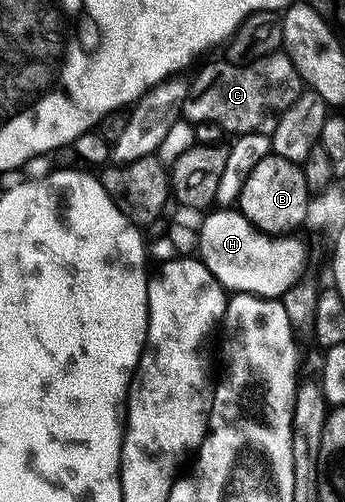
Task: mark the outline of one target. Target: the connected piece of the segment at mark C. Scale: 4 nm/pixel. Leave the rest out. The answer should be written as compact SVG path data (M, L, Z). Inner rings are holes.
M285 52L265 54L254 62L210 62L189 83L187 96L180 103L181 117L193 124L212 121L227 135L273 135L282 113L302 95L304 83Z

